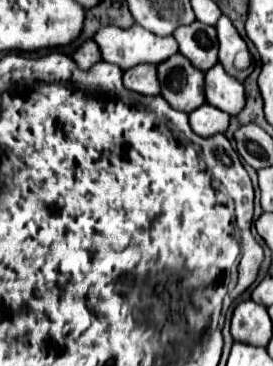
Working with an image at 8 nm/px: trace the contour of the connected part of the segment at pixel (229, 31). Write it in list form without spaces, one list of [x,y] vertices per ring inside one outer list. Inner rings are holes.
[[[220,17],[216,23],[216,31],[218,31],[218,43],[220,43],[220,51],[218,51],[218,59],[224,65],[224,69],[236,77],[238,81],[246,79],[246,71],[240,71],[234,67],[234,57],[238,51],[246,51],[246,43],[242,41],[242,37],[238,35],[236,27],[232,25],[232,21],[228,17]]]

